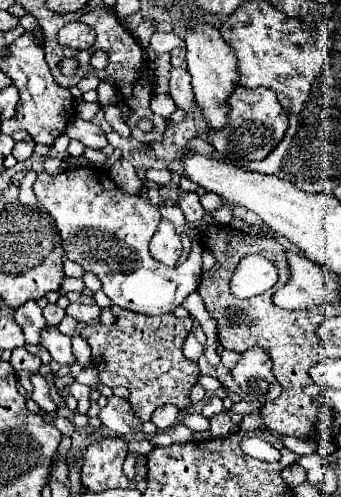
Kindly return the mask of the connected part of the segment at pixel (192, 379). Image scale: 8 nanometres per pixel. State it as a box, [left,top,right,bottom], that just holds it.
[81,305,199,421]

